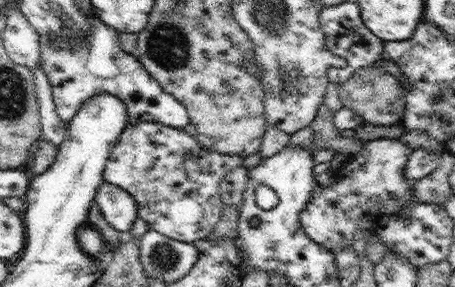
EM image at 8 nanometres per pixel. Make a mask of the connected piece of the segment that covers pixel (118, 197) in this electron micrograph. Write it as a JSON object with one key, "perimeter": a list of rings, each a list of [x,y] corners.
{"perimeter":[[[104,182],[94,197],[106,222],[118,232],[129,232],[137,220],[138,207],[132,195],[121,187]]]}

